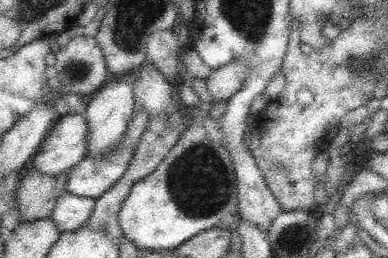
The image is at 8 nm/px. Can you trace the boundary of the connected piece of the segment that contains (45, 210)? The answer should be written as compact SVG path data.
M27 167L16 187L16 204L22 222L44 220L51 216L55 202L65 192L67 170L48 176Z

